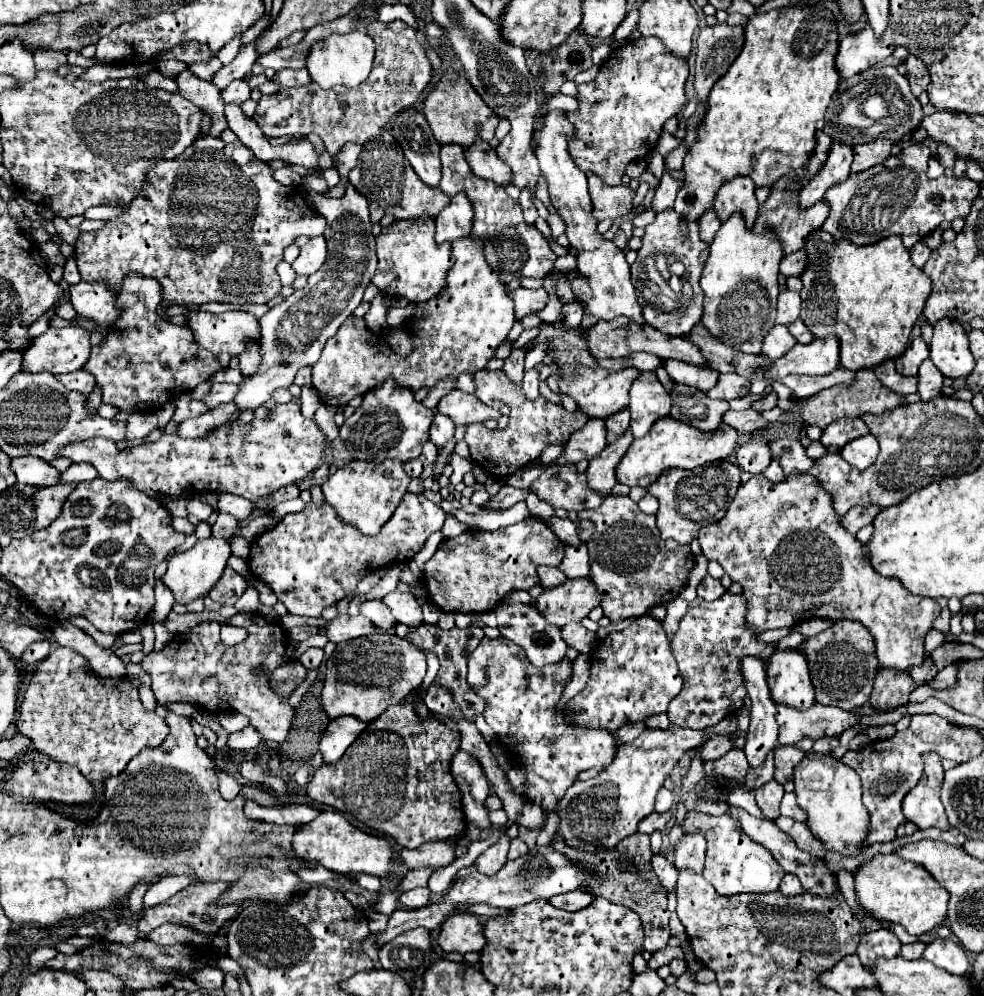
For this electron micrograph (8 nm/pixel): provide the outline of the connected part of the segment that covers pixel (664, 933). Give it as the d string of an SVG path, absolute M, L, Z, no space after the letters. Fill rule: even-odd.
M554 834L552 844L554 850L562 852L572 864L576 866L584 866L584 870L590 870L592 878L588 882L588 892L592 896L604 896L614 904L622 904L628 906L630 910L634 910L644 926L644 950L648 952L656 952L660 948L664 948L670 940L670 926L668 926L668 910L666 910L666 892L660 886L658 878L652 878L652 870L650 870L650 858L652 858L652 850L650 850L650 836L648 834L632 834L630 838L624 838L616 848L598 848L594 854L592 852L584 852L578 848L568 846L568 842L564 842L564 838L560 834Z

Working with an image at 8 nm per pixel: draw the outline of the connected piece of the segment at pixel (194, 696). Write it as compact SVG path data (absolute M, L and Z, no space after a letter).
M238 612L236 616L228 618L226 624L244 628L248 638L236 646L226 646L220 640L220 622L204 622L198 626L198 634L184 634L176 636L164 650L152 650L144 660L142 668L152 676L152 692L158 704L172 704L172 702L190 702L198 704L208 712L220 710L238 710L240 714L250 718L250 724L262 732L264 740L284 742L290 730L294 708L288 702L288 696L282 696L270 684L270 674L290 664L292 660L286 654L288 636L278 622L268 622L258 612Z

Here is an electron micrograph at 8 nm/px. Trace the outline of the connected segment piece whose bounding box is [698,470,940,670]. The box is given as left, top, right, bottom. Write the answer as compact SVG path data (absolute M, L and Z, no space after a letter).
M794 470L782 482L752 476L746 484L740 484L726 516L720 522L700 528L698 540L702 554L708 560L716 560L734 582L742 584L748 600L748 626L752 626L752 630L764 632L768 628L794 626L816 616L834 622L844 618L858 620L868 626L876 640L880 666L910 670L910 666L924 660L924 636L940 614L940 606L932 598L910 594L898 578L878 574L870 564L866 546L850 534L840 520L842 516L836 514L828 490L824 490L812 474Z

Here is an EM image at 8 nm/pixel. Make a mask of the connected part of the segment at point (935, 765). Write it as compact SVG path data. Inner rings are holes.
M936 752L924 754L924 774L918 784L904 796L902 812L904 816L916 824L920 830L930 826L948 830L948 818L944 814L944 806L940 802L940 786L944 778L942 760Z

